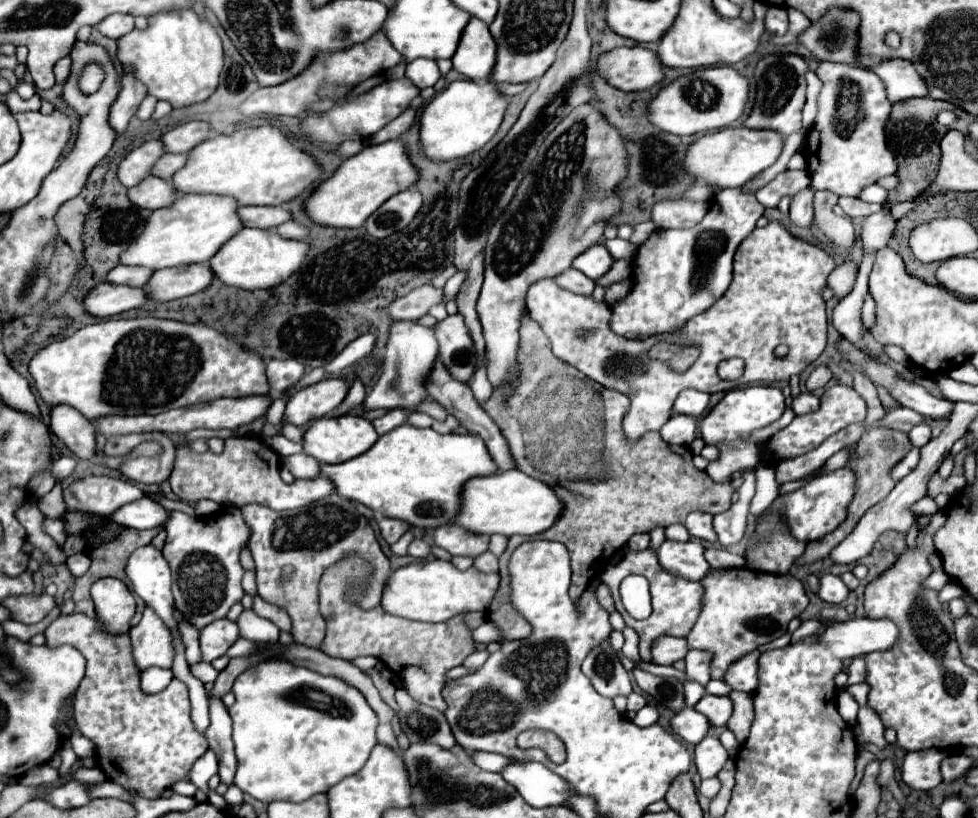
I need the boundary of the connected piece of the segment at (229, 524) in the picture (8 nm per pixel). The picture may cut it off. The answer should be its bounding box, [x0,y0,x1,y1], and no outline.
[163,507,249,631]

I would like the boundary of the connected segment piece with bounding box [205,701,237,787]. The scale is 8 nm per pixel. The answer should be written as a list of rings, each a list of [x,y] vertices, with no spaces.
[[[209,701],[209,717],[211,717],[211,725],[207,727],[205,735],[209,739],[209,747],[217,755],[221,783],[231,787],[233,779],[235,779],[235,771],[237,771],[237,759],[233,753],[231,717],[229,717],[223,701]]]

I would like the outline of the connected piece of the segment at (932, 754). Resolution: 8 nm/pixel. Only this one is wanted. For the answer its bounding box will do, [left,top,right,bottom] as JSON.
[901,749,945,791]

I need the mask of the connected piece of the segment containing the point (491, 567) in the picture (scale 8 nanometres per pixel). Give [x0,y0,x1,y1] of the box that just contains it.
[473,551,497,573]

